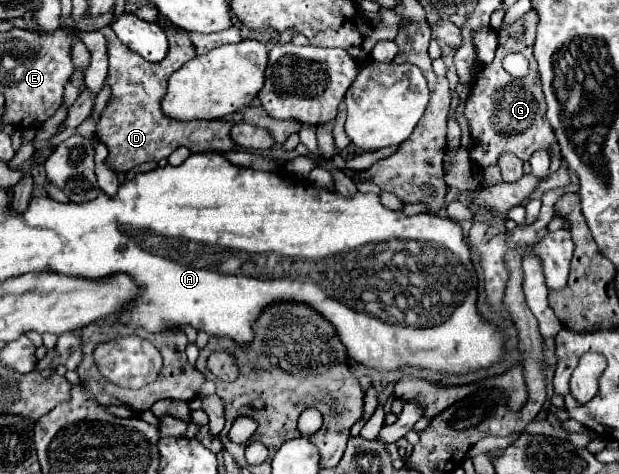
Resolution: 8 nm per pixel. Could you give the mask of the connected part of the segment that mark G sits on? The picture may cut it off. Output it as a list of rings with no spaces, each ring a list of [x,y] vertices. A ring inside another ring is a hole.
[[[526,36],[526,48],[514,48],[514,52],[522,52],[530,62],[530,72],[526,78],[512,78],[506,74],[502,66],[502,58],[496,56],[490,66],[484,66],[478,78],[474,80],[474,94],[466,102],[464,118],[470,122],[470,132],[474,140],[474,148],[470,150],[470,156],[474,164],[480,168],[486,168],[490,164],[496,164],[500,152],[510,150],[520,160],[528,160],[536,150],[550,150],[552,144],[556,144],[554,130],[550,128],[550,122],[546,120],[546,102],[540,86],[538,66],[532,56],[532,44],[534,36]],[[520,134],[518,138],[504,138]]]

